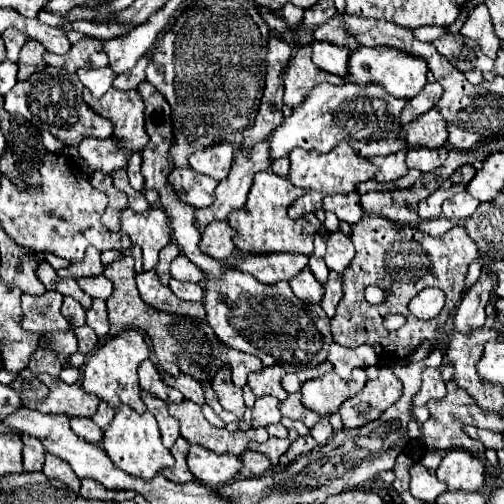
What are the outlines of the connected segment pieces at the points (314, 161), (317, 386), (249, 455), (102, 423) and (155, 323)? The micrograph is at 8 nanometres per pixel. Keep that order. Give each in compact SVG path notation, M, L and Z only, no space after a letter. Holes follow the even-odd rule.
M348 142L338 144L332 152L322 154L322 152L314 152L314 150L304 150L304 148L294 148L290 152L290 182L294 186L300 186L306 190L306 194L302 196L302 200L296 200L292 206L292 218L298 218L302 214L314 212L322 206L322 200L330 194L348 194L354 192L356 186L364 180L372 180L378 172L378 168L374 168L374 164L370 164L370 160L358 156Z
M328 372L322 378L308 380L302 386L302 404L320 416L338 412L338 406L354 396L358 388L354 386L354 380L344 380L336 372Z
M246 450L240 456L242 460L242 472L238 472L240 478L250 478L250 476L260 476L270 468L270 460L266 456L262 456L260 452L252 452Z
M100 400L100 404L98 404L96 414L92 416L92 420L104 430L104 428L108 426L108 422L112 420L112 416L114 416L114 410L110 410L110 406L108 406L104 400Z
M124 256L116 262L112 262L110 266L104 268L104 276L108 276L108 280L112 280L114 284L114 292L112 296L106 300L108 304L108 322L110 322L110 336L116 336L118 332L126 330L126 328L138 328L142 332L146 332L152 338L152 346L154 346L154 354L158 358L158 366L170 374L170 376L178 376L180 374L180 364L178 358L182 354L192 354L194 358L208 358L208 360L220 360L222 364L230 366L232 372L232 382L234 386L242 388L248 380L248 376L252 372L258 372L262 368L262 362L256 356L250 354L242 354L234 348L228 348L226 344L218 342L218 338L212 334L212 330L208 328L206 322L200 320L192 320L186 316L178 316L178 314L170 314L170 312L158 312L156 308L150 308L144 304L144 300L138 294L136 288L136 270L134 270L134 258L132 256ZM202 324L206 324L206 328L202 328Z

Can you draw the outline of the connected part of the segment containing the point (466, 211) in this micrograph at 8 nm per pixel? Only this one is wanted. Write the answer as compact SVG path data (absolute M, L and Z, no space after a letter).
M464 190L464 192L454 194L452 198L448 198L442 204L442 214L448 220L462 220L462 218L468 218L476 210L478 204L480 204L480 200L476 200L474 196L468 194L468 190Z

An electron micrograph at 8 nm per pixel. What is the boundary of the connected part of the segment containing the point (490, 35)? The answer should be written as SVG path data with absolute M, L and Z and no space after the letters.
M478 4L474 10L470 10L470 16L468 16L466 24L462 26L460 34L474 38L480 44L484 54L488 54L490 58L496 58L500 40L498 40L498 36L494 36L494 24L490 20L486 4Z

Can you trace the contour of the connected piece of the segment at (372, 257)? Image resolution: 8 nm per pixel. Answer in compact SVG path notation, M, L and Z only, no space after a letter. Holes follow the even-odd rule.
M364 214L360 224L352 226L352 242L356 246L356 256L350 266L342 272L344 278L344 298L338 304L336 316L332 318L332 336L336 344L354 348L360 344L374 346L376 354L382 362L400 362L412 356L414 348L426 340L436 336L436 328L444 324L450 312L462 300L464 276L468 266L480 258L478 248L466 234L462 226L450 228L444 236L430 236L422 232L418 226L390 224L384 216ZM368 286L378 286L388 292L386 300L380 304L370 304L364 298L364 290ZM436 286L446 294L446 306L434 320L420 320L408 312L408 300L414 298L422 288ZM388 312L406 316L406 324L396 332L388 332L382 326L382 320Z

